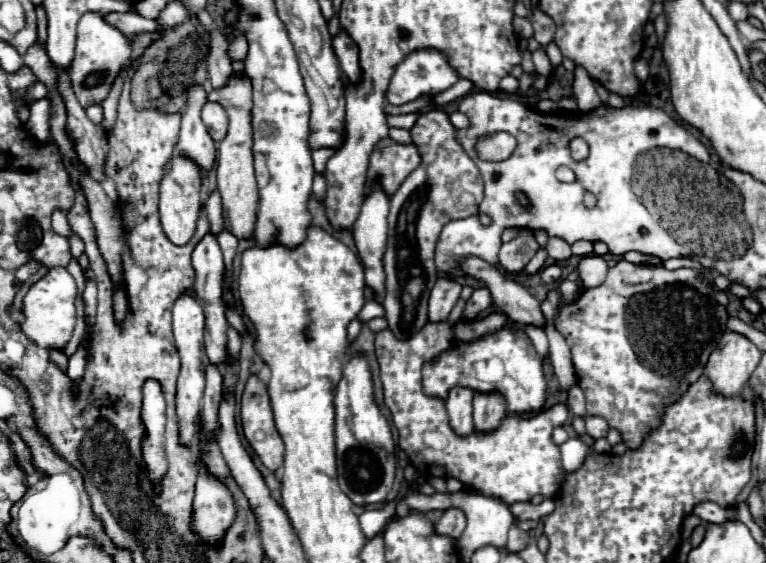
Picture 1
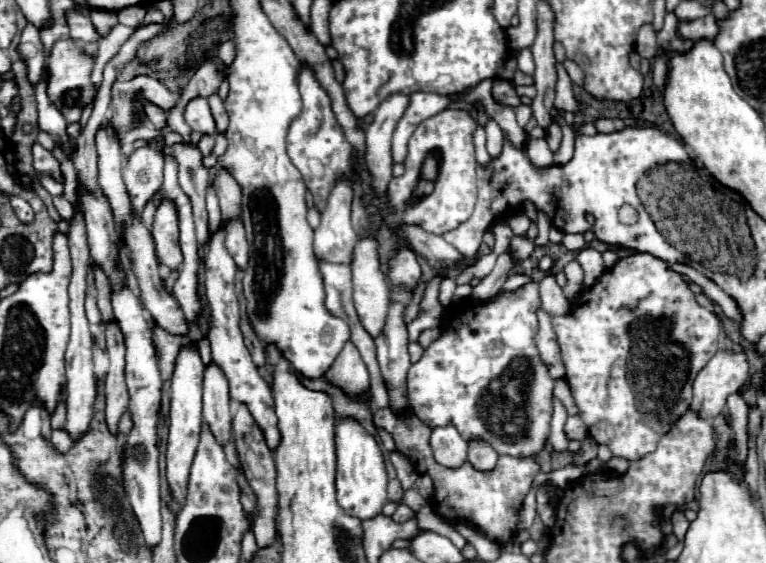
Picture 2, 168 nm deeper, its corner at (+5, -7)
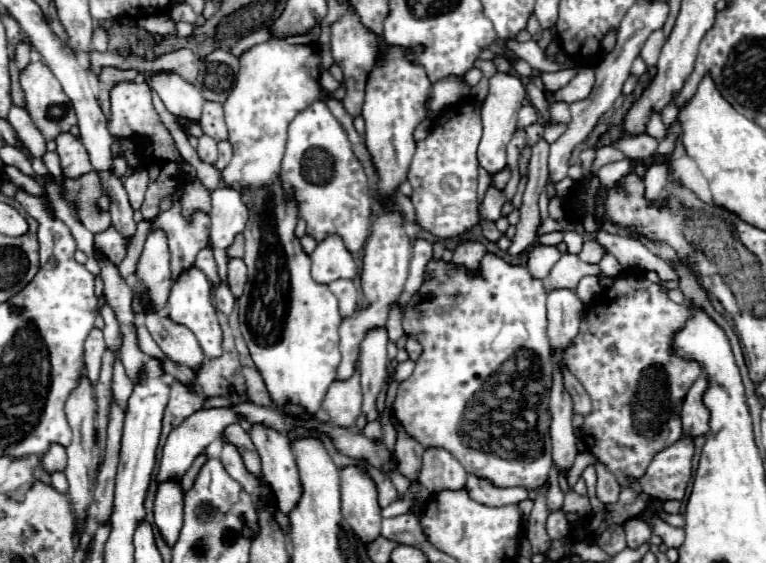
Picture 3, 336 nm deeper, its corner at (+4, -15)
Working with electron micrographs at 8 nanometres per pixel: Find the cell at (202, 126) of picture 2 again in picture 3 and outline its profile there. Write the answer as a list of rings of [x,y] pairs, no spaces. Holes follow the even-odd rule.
[[[161,73],[151,77],[149,81],[159,93],[167,111],[171,111],[177,119],[187,119],[193,123],[201,121],[201,109],[205,99],[195,85],[183,81],[175,73]]]

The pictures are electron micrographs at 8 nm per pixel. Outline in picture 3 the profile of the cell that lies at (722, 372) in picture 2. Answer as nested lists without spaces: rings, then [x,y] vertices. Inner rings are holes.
[[[701,375],[693,387],[689,389],[685,401],[683,401],[683,411],[681,411],[681,419],[683,419],[683,433],[687,435],[705,435],[709,431],[709,419],[711,413],[707,411],[707,407],[703,405],[703,395],[709,387],[709,381],[705,375]]]

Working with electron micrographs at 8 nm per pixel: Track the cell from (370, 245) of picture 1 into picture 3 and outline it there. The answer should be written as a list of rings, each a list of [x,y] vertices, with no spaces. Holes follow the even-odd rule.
[[[373,327],[361,341],[359,367],[361,367],[361,387],[363,387],[363,413],[367,419],[375,419],[375,397],[387,375],[387,329]]]

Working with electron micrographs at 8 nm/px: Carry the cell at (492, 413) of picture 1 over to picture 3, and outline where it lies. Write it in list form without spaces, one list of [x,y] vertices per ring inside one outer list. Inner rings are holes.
[[[469,475],[465,489],[469,491],[471,499],[475,499],[477,503],[483,503],[483,505],[491,505],[491,507],[517,503],[517,501],[523,501],[529,497],[527,491],[509,491],[503,487],[495,487],[489,479],[483,479],[477,475]]]

